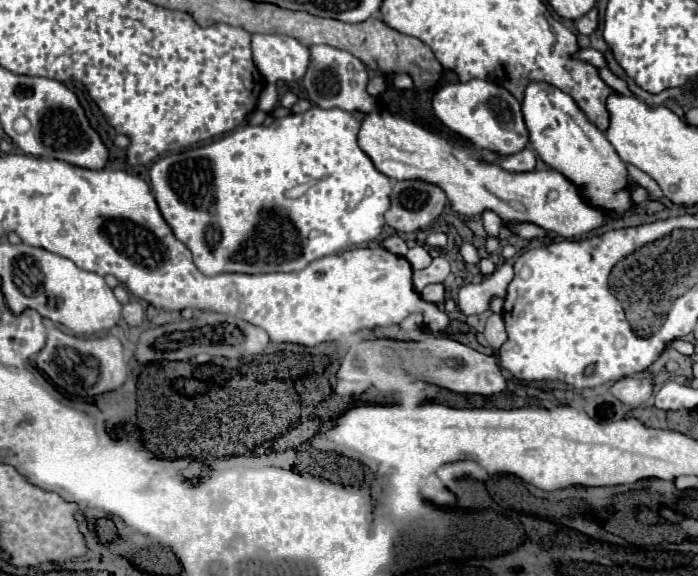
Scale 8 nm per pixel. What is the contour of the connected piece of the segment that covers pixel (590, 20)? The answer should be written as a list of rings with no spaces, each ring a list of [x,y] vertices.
[[[596,8],[590,10],[586,16],[582,16],[582,18],[576,22],[576,26],[578,26],[578,32],[580,32],[580,34],[590,36],[590,34],[598,28],[598,10],[596,10]]]

